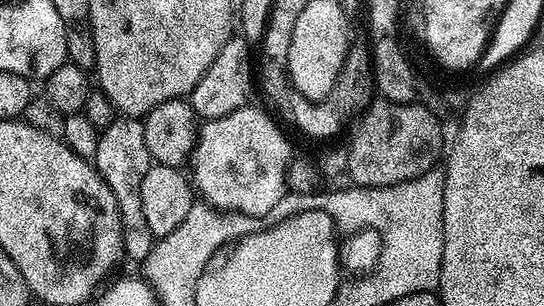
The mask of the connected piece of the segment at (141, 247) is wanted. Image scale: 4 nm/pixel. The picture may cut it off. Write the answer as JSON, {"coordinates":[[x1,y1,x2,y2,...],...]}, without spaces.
{"coordinates":[[121,115,106,126,98,138,98,150,94,161,98,174,110,186,114,198,118,202,118,214,124,239,124,256,127,259,142,262,150,254,154,237,150,225,142,211,142,178,146,178,146,170,154,161,146,146,143,119,135,116]]}

